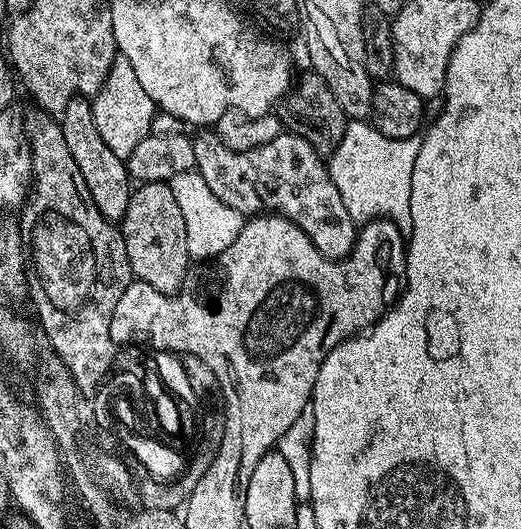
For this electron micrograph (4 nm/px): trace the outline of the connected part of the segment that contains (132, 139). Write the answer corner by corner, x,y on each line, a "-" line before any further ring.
122,58
115,59
101,90
90,103
93,121
102,141
113,150
114,154
122,158
126,157
130,145
141,142
141,138
152,131
151,123
154,122
155,116
157,117
153,98
145,94
133,66
129,66
129,62

